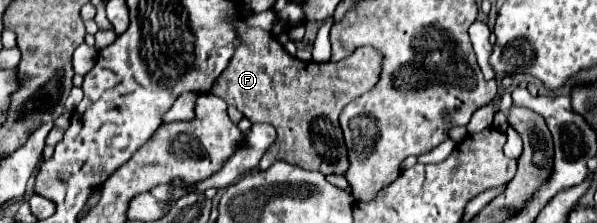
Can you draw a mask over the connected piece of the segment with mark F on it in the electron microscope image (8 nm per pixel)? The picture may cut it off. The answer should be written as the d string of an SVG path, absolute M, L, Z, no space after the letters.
M236 22L236 36L240 44L234 58L210 92L224 98L230 106L236 106L252 124L268 122L276 128L278 138L260 160L260 170L268 170L272 162L284 160L304 170L318 170L324 176L344 176L350 162L346 158L346 144L338 124L338 114L348 102L372 90L376 80L380 80L380 50L362 46L346 60L316 64L290 56L266 30L240 26L240 22Z

